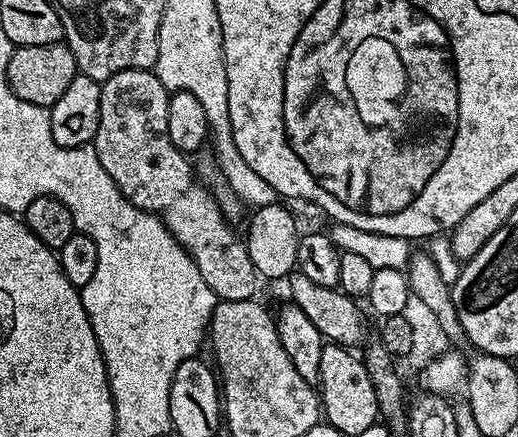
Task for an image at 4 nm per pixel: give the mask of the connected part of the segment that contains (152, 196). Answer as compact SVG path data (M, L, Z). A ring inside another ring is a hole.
M128 69L127 71L119 71L115 75L111 75L101 86L101 102L99 103L99 131L97 136L93 138L92 148L97 150L99 155L99 163L103 163L103 171L107 171L107 175L111 175L111 179L115 183L115 187L119 187L119 191L131 204L139 207L148 213L165 215L168 209L173 209L189 192L193 189L193 169L189 166L190 158L186 154L179 151L179 147L175 147L175 143L171 143L171 139L167 135L167 107L169 106L170 90L163 87L163 83L158 79L156 72L147 69Z

